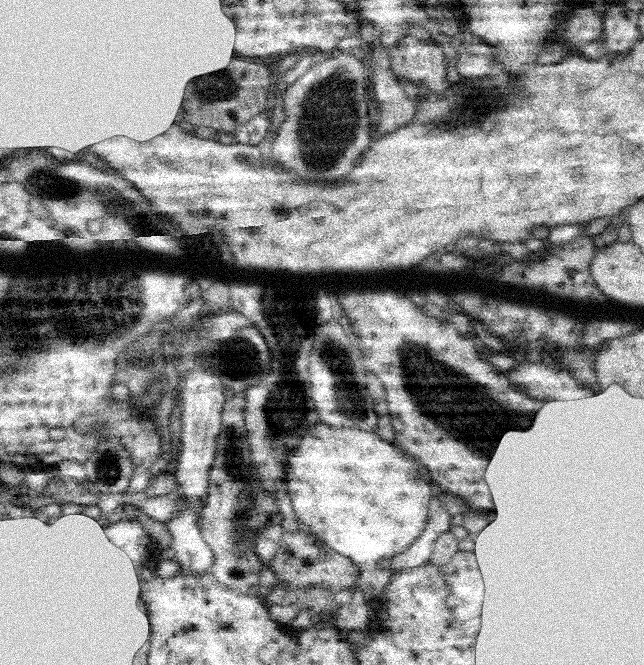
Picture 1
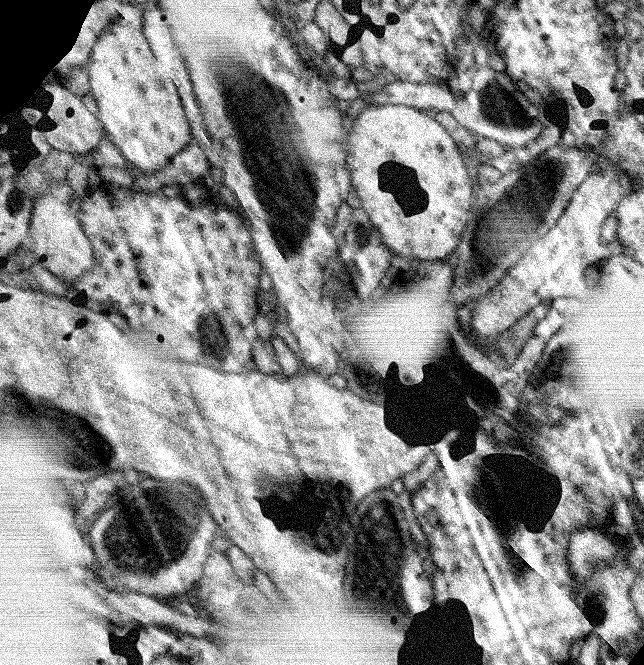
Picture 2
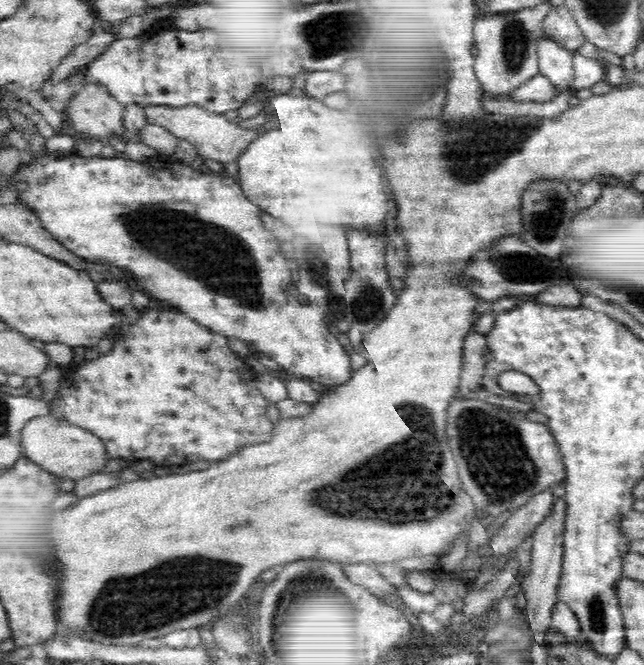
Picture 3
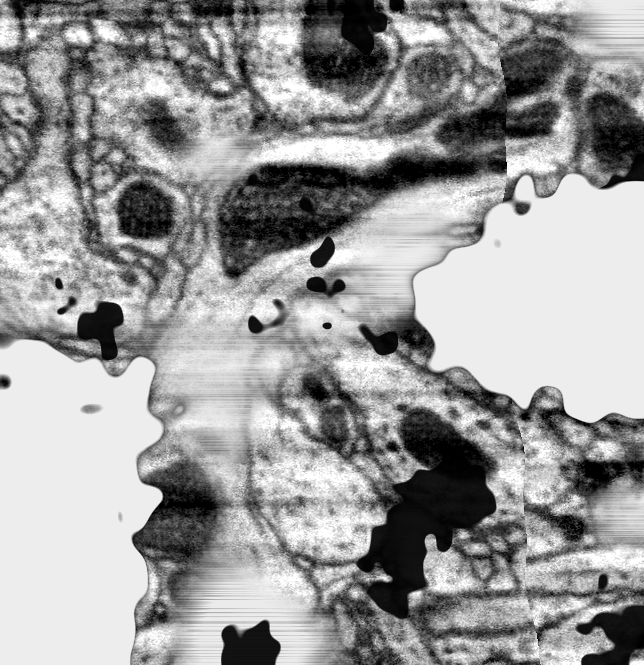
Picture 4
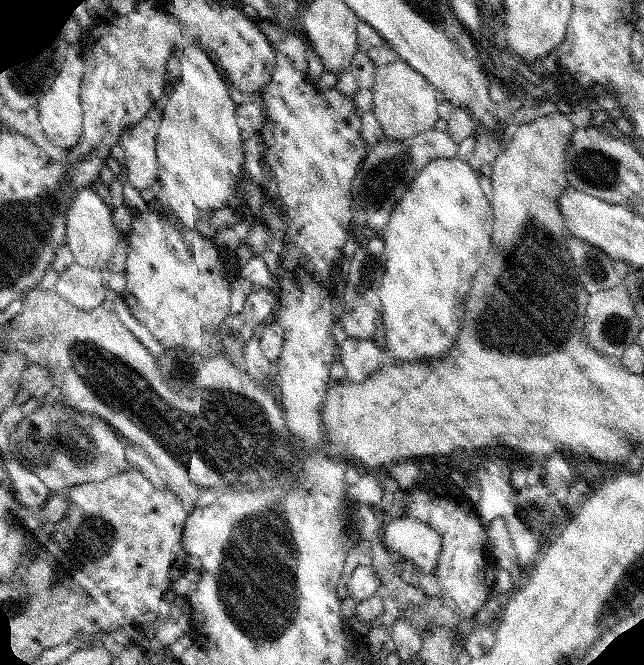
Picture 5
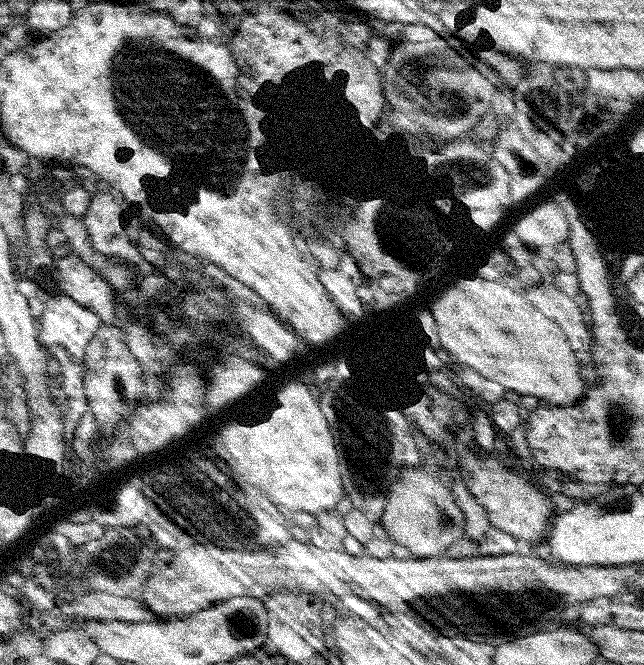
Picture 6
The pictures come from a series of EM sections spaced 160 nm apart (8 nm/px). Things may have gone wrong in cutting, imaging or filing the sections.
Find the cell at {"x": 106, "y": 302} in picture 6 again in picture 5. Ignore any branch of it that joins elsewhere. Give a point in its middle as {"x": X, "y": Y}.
{"x": 419, "y": 543}

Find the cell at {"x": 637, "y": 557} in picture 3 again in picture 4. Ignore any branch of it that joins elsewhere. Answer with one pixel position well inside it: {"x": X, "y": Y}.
{"x": 9, "y": 78}

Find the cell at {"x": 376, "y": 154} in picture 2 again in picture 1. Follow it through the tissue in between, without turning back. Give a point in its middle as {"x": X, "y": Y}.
{"x": 363, "y": 497}

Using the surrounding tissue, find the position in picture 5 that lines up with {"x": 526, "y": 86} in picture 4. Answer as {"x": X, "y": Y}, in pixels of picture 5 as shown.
{"x": 13, "y": 350}

